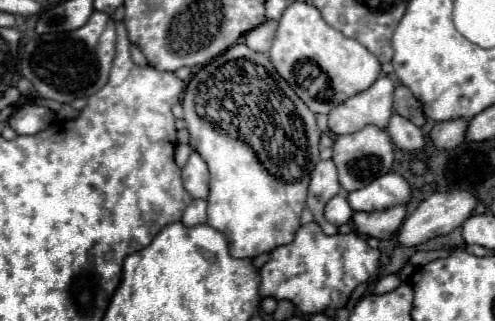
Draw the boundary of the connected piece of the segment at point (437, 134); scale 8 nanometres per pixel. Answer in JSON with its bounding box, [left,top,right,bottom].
[429,120,467,150]

